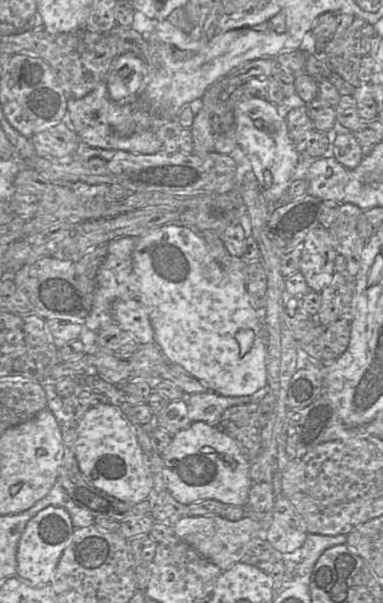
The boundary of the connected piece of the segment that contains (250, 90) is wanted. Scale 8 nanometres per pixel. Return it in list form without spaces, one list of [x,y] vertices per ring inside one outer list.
[[[230,72],[215,81],[209,86],[200,100],[201,106],[205,108],[211,123],[214,141],[213,149],[215,152],[231,155],[238,147],[234,111],[237,101],[241,97],[246,96],[259,97],[276,106],[285,99],[285,95],[281,88],[271,78],[238,79],[238,74],[231,74]]]

